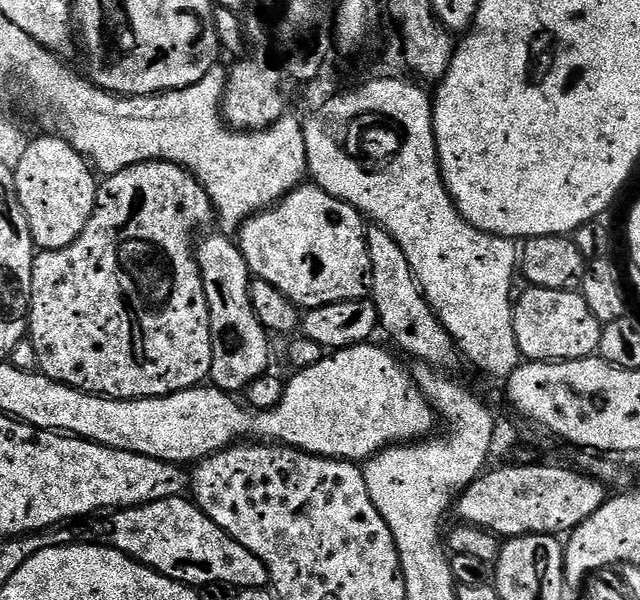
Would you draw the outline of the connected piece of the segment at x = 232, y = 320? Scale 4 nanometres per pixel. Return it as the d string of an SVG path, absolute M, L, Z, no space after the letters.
M227 235L208 236L199 241L195 249L196 265L200 268L200 277L206 290L206 302L210 310L210 326L212 327L212 374L211 383L229 394L243 393L259 376L265 375L268 368L268 339L270 333L262 326L258 314L254 314L254 306L250 302L250 290L253 277L248 270L246 258L240 252L240 245Z

